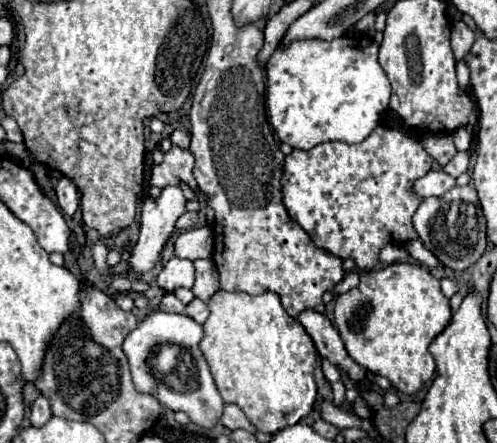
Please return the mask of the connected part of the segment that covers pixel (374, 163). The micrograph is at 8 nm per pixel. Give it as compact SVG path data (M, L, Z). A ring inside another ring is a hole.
M378 126L364 142L344 144L326 142L312 150L294 150L286 156L282 174L282 200L288 214L310 234L312 242L328 254L336 254L346 260L352 258L358 270L372 270L380 262L380 250L388 244L404 246L416 240L418 234L412 226L412 214L420 206L422 198L412 194L412 186L418 178L426 176L432 168L432 156L424 150L420 140L410 138L394 128Z

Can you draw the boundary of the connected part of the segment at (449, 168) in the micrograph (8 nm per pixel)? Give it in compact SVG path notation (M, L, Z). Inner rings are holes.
M458 152L446 166L444 166L444 172L458 178L462 172L466 172L468 168L468 152Z

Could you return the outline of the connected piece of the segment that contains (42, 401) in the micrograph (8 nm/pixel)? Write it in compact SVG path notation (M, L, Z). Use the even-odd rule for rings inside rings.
M38 396L38 398L34 400L32 412L30 412L30 422L32 422L32 426L44 426L50 416L52 416L52 410L50 410L48 398Z

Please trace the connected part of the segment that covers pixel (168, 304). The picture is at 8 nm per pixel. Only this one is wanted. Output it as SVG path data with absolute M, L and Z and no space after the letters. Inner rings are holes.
M168 292L168 294L164 294L164 298L160 302L160 310L162 312L178 312L180 314L184 310L184 304L176 298L174 292Z

